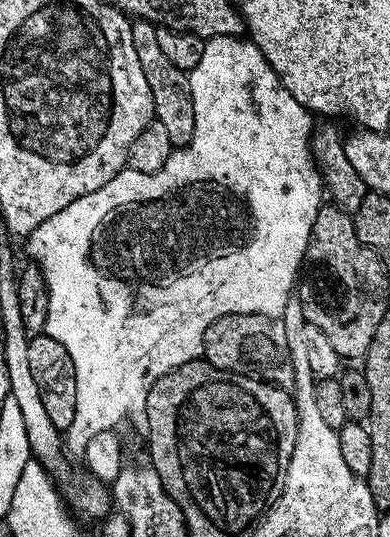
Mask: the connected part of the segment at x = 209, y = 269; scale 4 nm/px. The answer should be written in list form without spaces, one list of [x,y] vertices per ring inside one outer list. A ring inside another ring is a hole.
[[[209,37],[203,43],[203,58],[197,67],[189,71],[191,94],[195,104],[195,122],[191,142],[182,147],[172,148],[169,159],[157,171],[138,173],[132,169],[118,173],[105,187],[97,187],[89,195],[81,195],[65,211],[57,211],[45,223],[41,223],[25,238],[27,253],[32,262],[39,266],[45,275],[49,291],[49,315],[47,316],[46,336],[57,339],[73,359],[74,385],[77,387],[73,421],[65,435],[68,454],[81,456],[87,449],[87,465],[90,476],[95,480],[110,483],[117,479],[123,470],[123,445],[115,433],[110,433],[114,425],[119,425],[123,417],[144,408],[147,392],[169,371],[185,363],[196,360],[203,352],[203,336],[217,319],[234,313],[256,313],[282,318],[285,303],[296,292],[297,278],[301,273],[303,258],[307,255],[309,235],[313,231],[313,219],[321,204],[321,178],[319,167],[313,156],[312,114],[281,83],[265,55],[255,46],[254,41],[238,37]]]

